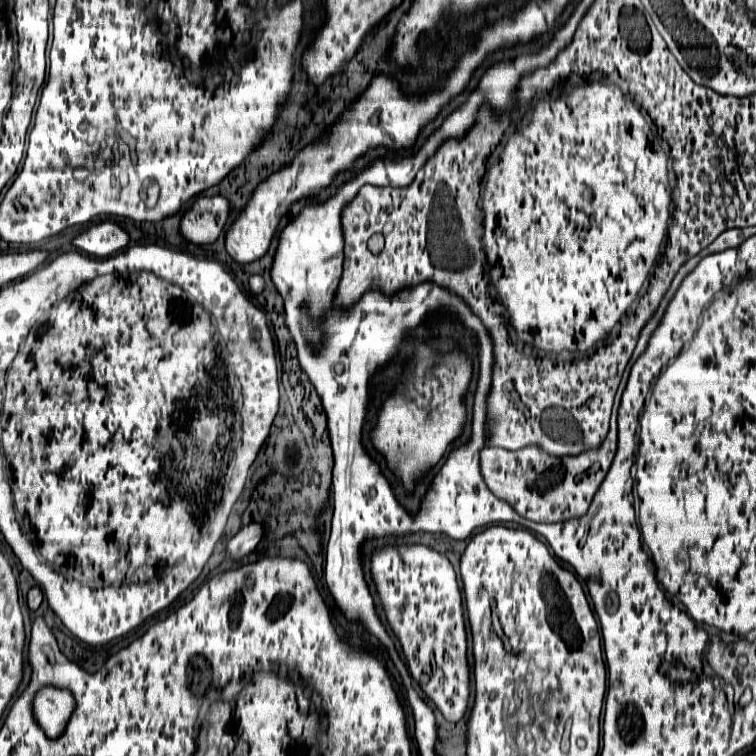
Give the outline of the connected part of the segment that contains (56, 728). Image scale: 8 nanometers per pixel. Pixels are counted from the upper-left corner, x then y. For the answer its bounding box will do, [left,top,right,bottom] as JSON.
[34,687,76,739]

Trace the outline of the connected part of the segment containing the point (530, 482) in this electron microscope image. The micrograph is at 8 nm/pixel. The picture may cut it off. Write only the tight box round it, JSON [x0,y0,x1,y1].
[480,417,618,523]

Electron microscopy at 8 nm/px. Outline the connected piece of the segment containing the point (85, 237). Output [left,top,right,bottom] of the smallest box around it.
[74,223,128,257]

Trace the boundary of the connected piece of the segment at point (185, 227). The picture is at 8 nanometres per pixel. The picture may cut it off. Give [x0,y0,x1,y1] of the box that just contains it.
[180,197,230,243]

